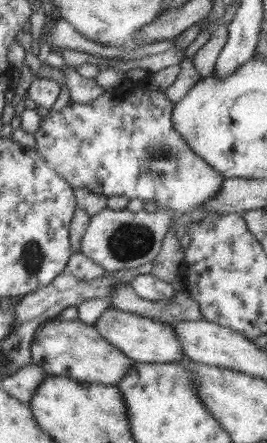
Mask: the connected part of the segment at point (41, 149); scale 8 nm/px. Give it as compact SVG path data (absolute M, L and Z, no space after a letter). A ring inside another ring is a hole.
M121 84L109 90L104 90L103 95L100 95L95 101L87 105L81 105L80 103L71 101L60 111L53 111L51 109L46 117L41 118L40 126L34 133L35 141L37 142L36 150L49 164L49 167L52 167L59 174L59 177L62 177L69 185L72 185L74 190L86 189L91 193L105 195L107 197L120 195L127 199L140 199L143 202L153 202L156 203L159 208L169 208L179 214L189 213L190 211L195 211L195 209L203 208L205 202L218 196L218 191L222 188L221 184L224 177L218 171L215 171L213 167L210 166L210 163L207 163L200 155L192 151L192 149L185 144L185 140L181 138L181 134L175 131L172 122L173 108L174 103L171 102L163 90L145 89L145 91L142 91L141 89L139 91L137 87L133 87L133 89L129 91L129 89L125 89L123 84Z

